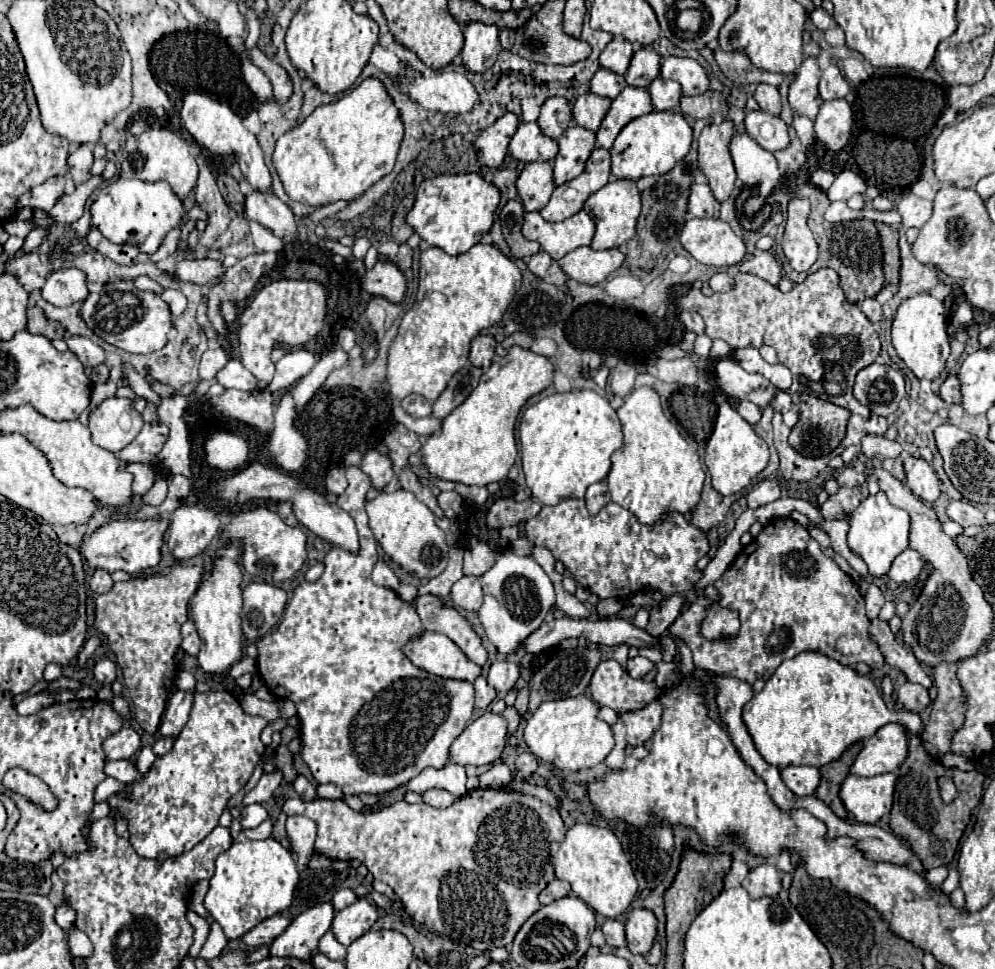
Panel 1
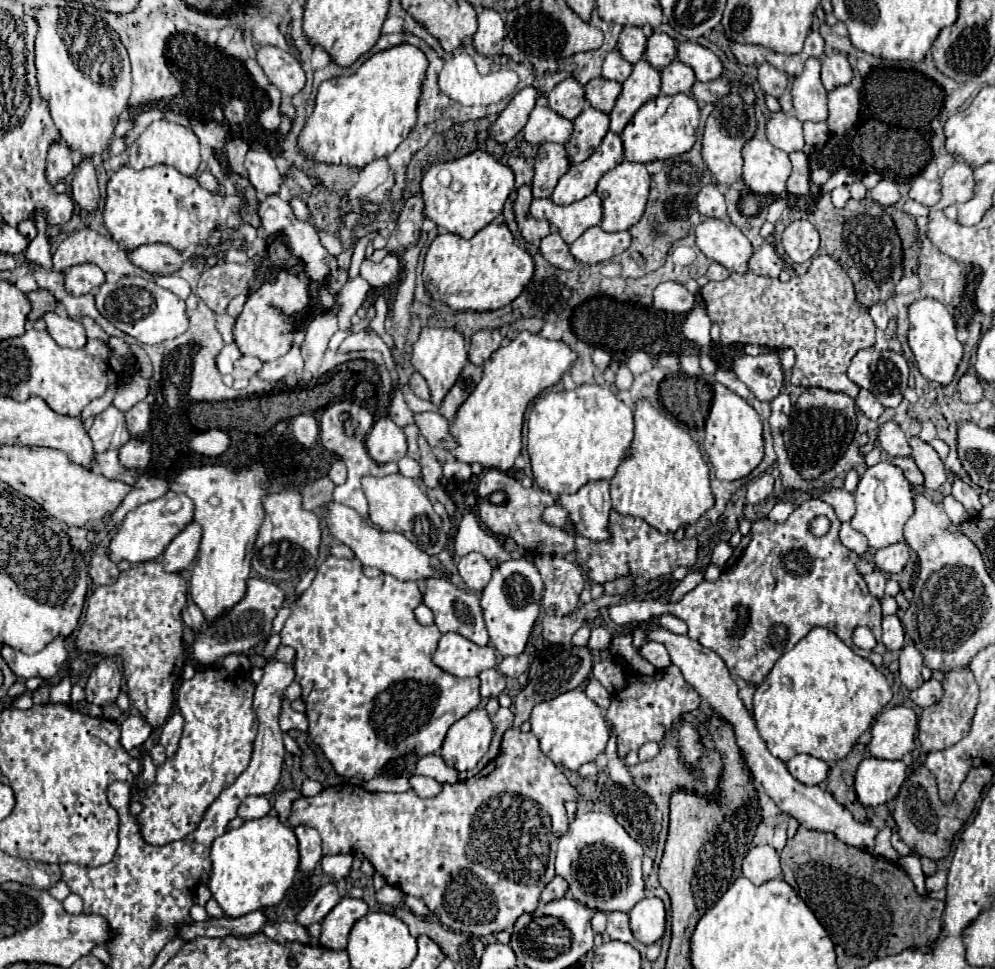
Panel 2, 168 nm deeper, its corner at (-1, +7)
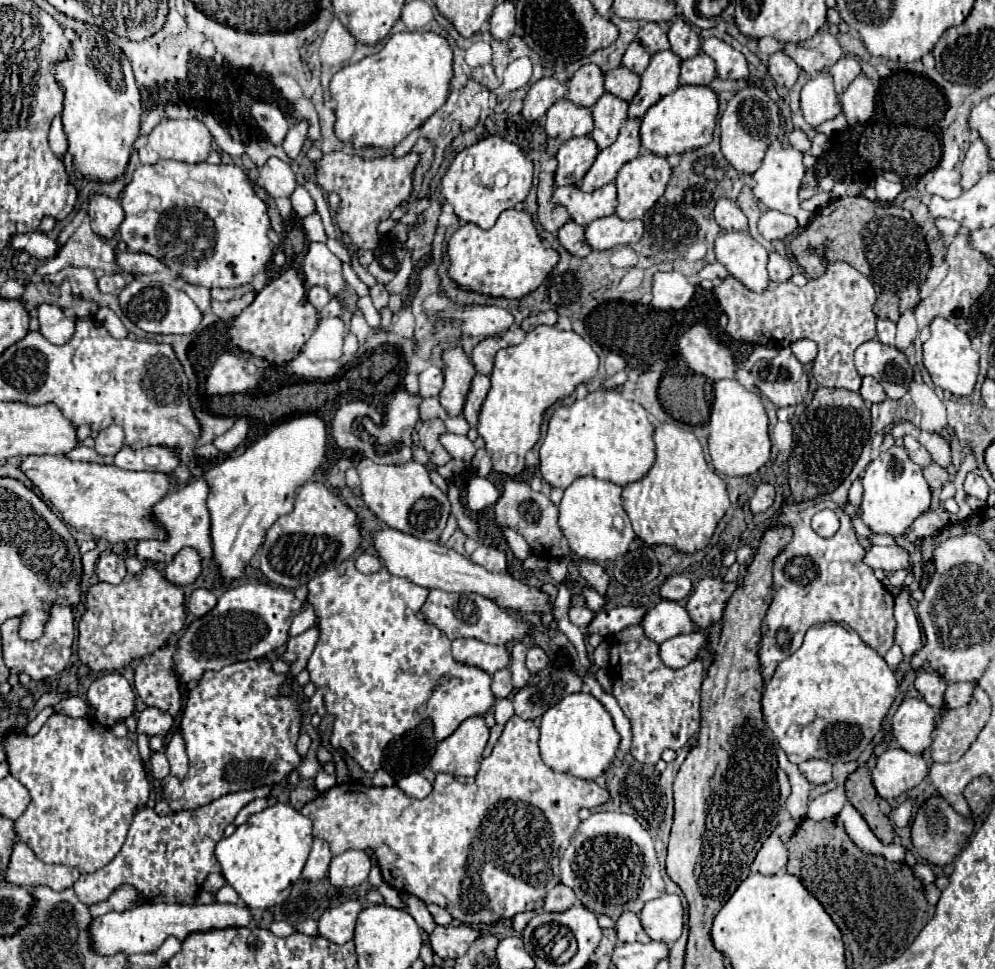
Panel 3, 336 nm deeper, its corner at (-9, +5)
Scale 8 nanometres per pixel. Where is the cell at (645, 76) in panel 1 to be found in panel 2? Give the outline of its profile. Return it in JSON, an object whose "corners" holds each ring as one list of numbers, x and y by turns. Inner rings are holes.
{"corners":[[652,33,644,57,656,69,664,69,676,59,676,41,668,33]]}

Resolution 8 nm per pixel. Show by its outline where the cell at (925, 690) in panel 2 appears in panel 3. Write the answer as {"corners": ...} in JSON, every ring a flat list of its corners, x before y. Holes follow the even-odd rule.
{"corners":[[948,683,944,691,944,707,954,709,966,705,972,699,972,687,974,683]]}

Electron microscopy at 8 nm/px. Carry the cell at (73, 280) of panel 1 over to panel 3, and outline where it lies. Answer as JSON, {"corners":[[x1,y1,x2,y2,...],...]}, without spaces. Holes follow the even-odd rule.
{"corners":[[116,273,98,277,98,289,102,293,118,293,120,287,124,287,124,285,126,285,126,279,122,275,116,275]]}

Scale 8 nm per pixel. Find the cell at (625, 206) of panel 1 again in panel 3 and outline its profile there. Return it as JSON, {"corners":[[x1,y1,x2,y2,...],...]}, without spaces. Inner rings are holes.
{"corners":[[644,153,638,155,636,159,628,161,616,175,616,189,618,189,618,207,616,207,616,215,624,221,632,221,632,219,642,219,644,213,660,199,660,195,664,193,664,187,670,179,670,165,664,157,652,155,652,153]]}

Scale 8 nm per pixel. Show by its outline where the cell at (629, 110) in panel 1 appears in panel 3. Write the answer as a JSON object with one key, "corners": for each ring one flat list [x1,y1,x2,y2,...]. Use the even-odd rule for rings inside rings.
{"corners":[[670,49,652,55,650,65,642,73,640,89,630,101,628,119,642,119,644,113,662,97,674,93,680,87,680,63,682,59]]}

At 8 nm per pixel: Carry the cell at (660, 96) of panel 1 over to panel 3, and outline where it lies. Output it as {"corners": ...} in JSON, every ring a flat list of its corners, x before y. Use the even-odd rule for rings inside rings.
{"corners":[[698,53,696,57,682,61,680,85,708,85,714,77,716,77,716,69,708,55]]}

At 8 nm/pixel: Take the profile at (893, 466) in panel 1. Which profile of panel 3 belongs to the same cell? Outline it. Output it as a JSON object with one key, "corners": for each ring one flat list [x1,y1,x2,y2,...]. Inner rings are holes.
{"corners":[[930,463,930,465,922,467,922,473,924,473,924,479,928,481,930,489,940,489,940,487,948,481,946,469,942,469,942,467,936,465,936,463]]}

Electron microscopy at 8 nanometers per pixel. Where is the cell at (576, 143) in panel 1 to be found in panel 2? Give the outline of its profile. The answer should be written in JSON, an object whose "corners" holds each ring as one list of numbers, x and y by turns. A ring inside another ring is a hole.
{"corners":[[590,105,584,107,584,111,574,119,574,133,566,145,570,161,582,163,584,159,588,159,598,149,606,133,608,133,608,113,592,109]]}

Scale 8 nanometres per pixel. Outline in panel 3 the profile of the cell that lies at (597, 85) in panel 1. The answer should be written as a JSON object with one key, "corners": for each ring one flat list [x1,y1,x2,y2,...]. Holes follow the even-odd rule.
{"corners":[[632,41,622,57,622,65,636,75,644,73,644,69,648,67,648,61,650,61,650,55,638,41]]}

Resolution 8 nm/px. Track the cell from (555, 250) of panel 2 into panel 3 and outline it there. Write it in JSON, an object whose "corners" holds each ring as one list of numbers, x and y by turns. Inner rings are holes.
{"corners":[[568,221,560,231,558,231,558,241,560,245,574,257,586,257,590,253,588,243,584,243,584,229,572,221]]}

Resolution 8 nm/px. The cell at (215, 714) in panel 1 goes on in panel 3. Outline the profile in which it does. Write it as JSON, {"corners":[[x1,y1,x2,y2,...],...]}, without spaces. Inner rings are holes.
{"corners":[[266,659,238,661,238,663,222,667,220,671,206,671,202,675,200,683,188,693,186,707,180,719,180,731,184,735,188,757,190,757,188,773,184,779,178,779,174,775,168,775,162,779,164,801,170,805,174,813,204,807,232,791,242,791,242,789,252,789,262,785,276,785,302,761,302,757,296,753,296,741,300,731,300,711,294,699,276,697,282,681,284,681,284,675,276,675,270,669,270,661]]}

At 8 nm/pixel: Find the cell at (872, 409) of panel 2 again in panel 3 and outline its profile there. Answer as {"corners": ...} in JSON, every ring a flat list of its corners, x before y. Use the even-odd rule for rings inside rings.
{"corners":[[868,377,862,379,860,395,862,395,862,399,864,399,866,403,870,403,870,405,874,405,874,403,882,403,882,401,886,399,886,395,884,395,880,383,876,383,876,379,868,379]]}

